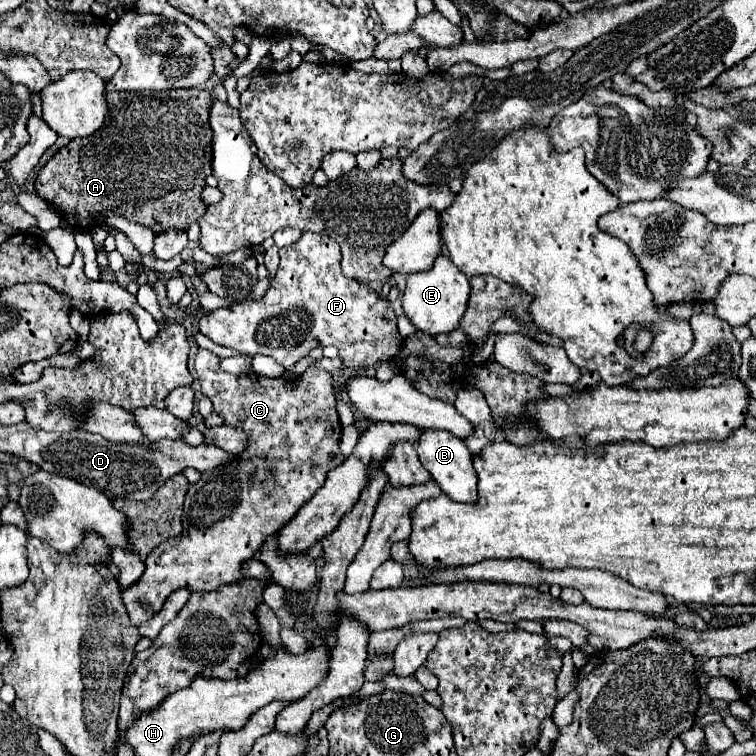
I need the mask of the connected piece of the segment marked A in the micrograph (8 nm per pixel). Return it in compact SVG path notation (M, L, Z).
M162 89L162 91L108 91L106 93L106 101L108 101L108 115L104 125L92 133L90 137L78 137L72 139L66 147L62 147L36 175L34 187L36 187L36 195L42 197L56 213L60 213L60 217L74 229L74 231L86 231L92 233L98 225L104 223L104 217L110 213L122 215L128 221L140 223L148 229L152 229L156 235L166 231L166 229L176 229L176 231L186 231L204 211L206 211L206 203L202 201L202 189L206 187L206 177L210 175L210 161L212 161L212 131L208 125L208 109L212 103L212 95L208 91L202 89Z

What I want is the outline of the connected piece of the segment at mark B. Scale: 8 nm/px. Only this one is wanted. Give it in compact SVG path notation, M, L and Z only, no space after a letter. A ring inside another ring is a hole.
M426 429L416 443L416 451L418 451L422 465L428 469L432 479L440 485L444 495L448 495L450 499L460 501L460 503L476 503L478 501L478 489L476 489L478 479L474 473L472 455L470 455L468 447L462 443L462 439L458 439L456 435L450 435L448 431Z

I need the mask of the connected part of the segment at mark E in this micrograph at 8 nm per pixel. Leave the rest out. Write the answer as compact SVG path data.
M438 255L438 259L434 261L434 267L428 273L408 275L406 291L402 295L402 307L406 317L416 325L416 329L428 335L450 333L458 327L460 317L466 311L468 295L470 295L468 277L462 275L462 271L458 271L448 257Z

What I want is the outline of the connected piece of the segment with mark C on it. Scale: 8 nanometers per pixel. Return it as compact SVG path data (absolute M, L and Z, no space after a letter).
M198 349L196 373L200 379L202 393L210 397L214 413L224 417L230 427L240 427L248 433L248 449L236 457L236 463L218 471L204 471L200 481L190 485L184 509L182 509L182 533L154 547L146 557L146 571L142 579L122 591L124 605L132 623L144 623L160 611L166 597L178 587L190 587L192 591L216 591L222 585L242 581L242 565L256 555L264 539L274 531L282 529L298 509L324 485L326 473L338 467L344 457L338 449L342 425L336 413L336 397L332 389L332 375L324 369L310 367L296 383L286 385L282 379L270 379L260 375L230 375L220 369L220 359L208 351Z

